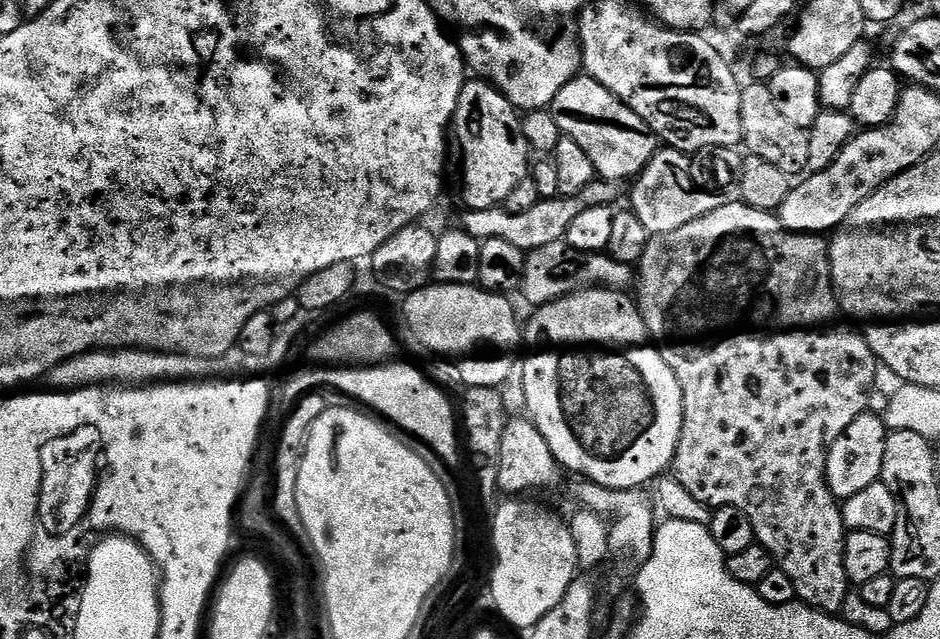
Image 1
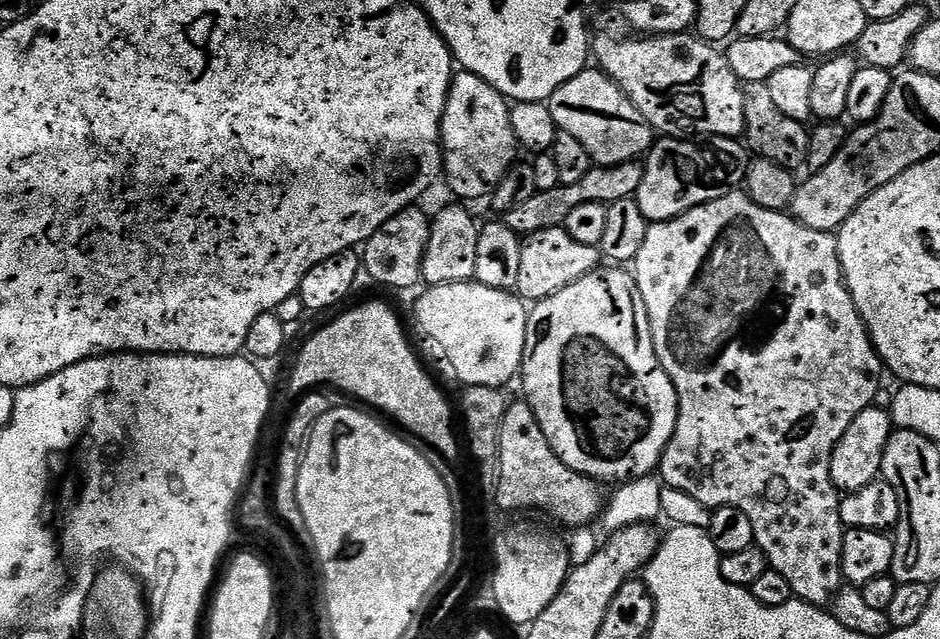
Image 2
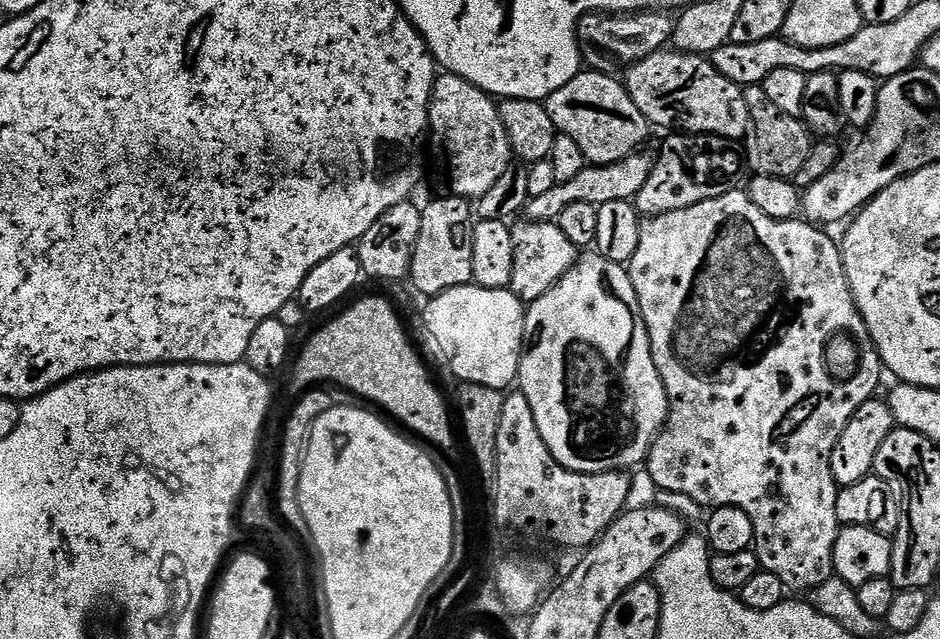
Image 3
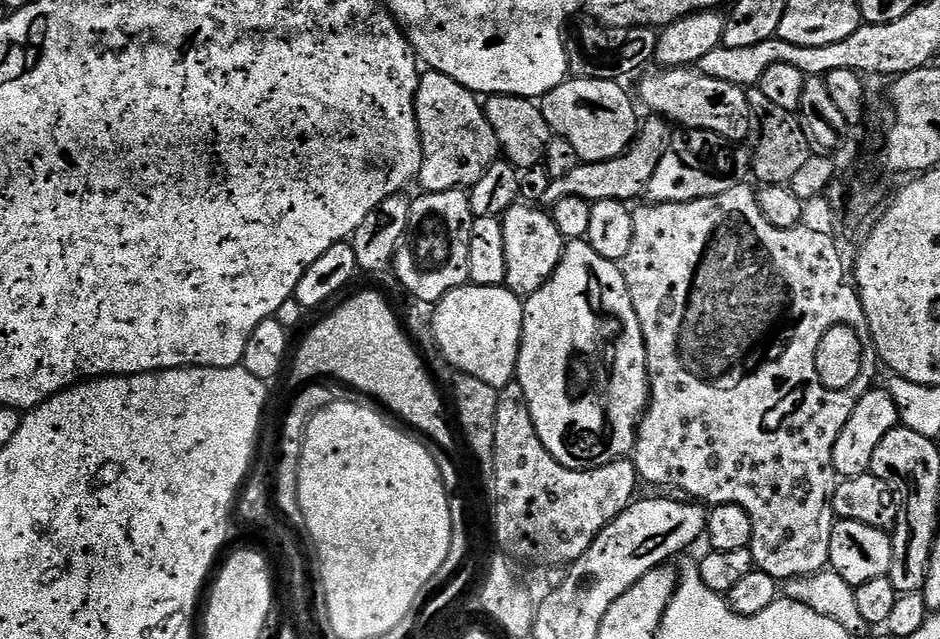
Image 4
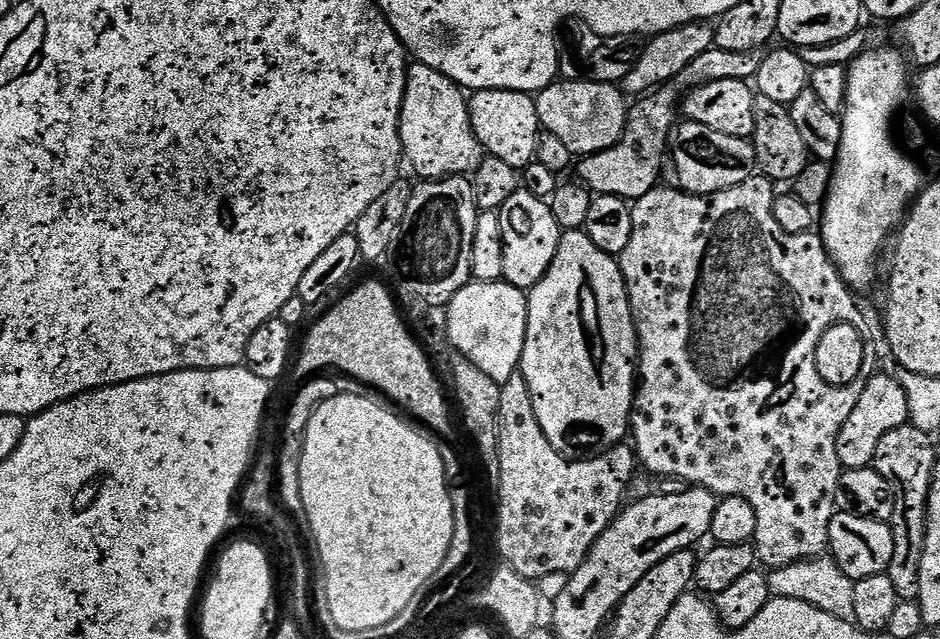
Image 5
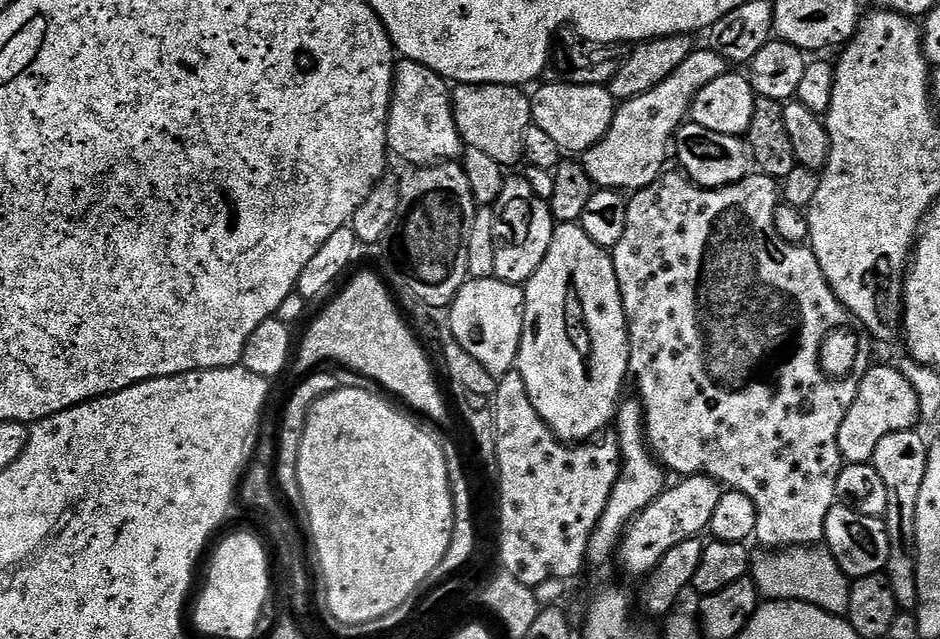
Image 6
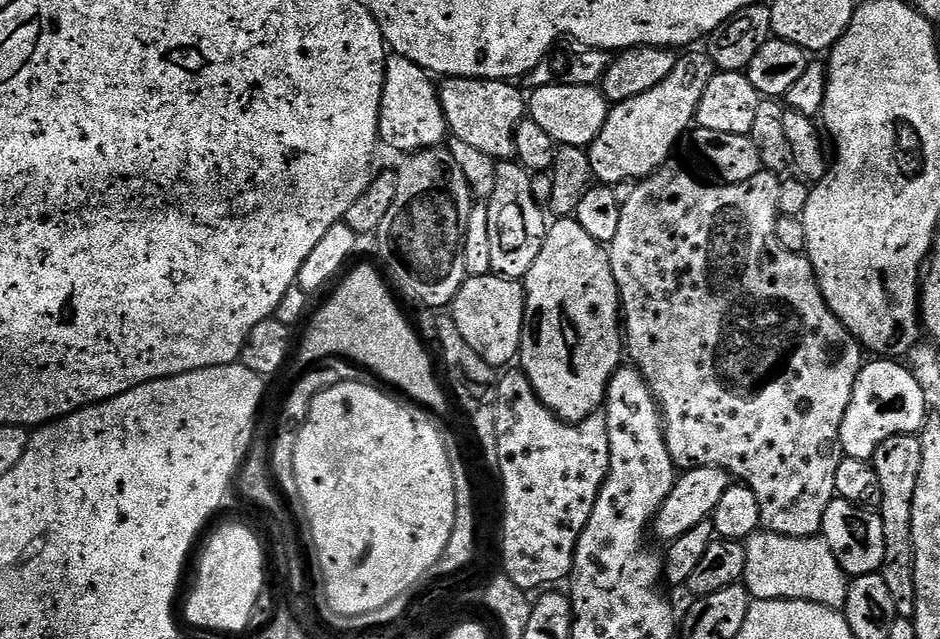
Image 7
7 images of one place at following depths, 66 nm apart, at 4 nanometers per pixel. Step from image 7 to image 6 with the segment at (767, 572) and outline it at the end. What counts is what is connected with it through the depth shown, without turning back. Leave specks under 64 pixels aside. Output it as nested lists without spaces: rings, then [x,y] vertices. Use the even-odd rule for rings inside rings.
[[[809,546],[772,550],[762,555],[750,566],[750,578],[755,582],[761,599],[773,603],[812,604],[832,615],[847,615],[852,580],[827,549]]]

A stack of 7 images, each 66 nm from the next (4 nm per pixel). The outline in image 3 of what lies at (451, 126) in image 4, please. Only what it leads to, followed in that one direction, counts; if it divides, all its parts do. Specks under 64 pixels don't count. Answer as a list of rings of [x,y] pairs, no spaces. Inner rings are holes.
[[[451,74],[437,75],[436,85],[432,88],[432,101],[428,107],[428,132],[431,147],[432,144],[436,147],[436,156],[448,175],[451,195],[479,198],[486,194],[486,190],[490,190],[490,186],[494,186],[494,182],[498,182],[498,178],[509,175],[508,163],[514,160],[514,153],[504,124],[500,121],[497,101],[470,81]]]

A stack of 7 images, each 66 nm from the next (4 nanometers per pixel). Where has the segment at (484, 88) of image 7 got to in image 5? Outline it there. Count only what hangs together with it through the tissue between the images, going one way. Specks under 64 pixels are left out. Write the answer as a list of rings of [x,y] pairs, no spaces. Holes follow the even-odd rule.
[[[497,88],[472,92],[468,113],[470,126],[474,126],[474,134],[487,155],[502,158],[506,166],[517,170],[529,168],[534,163],[542,129],[535,99],[529,93]]]

